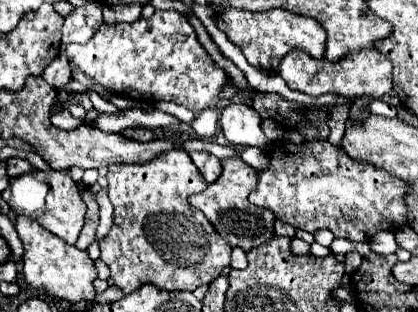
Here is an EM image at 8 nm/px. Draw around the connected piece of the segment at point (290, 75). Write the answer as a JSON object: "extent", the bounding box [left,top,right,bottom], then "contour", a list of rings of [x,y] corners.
{"extent":[277,47,391,97],"contour":[[[365,47],[361,51],[349,53],[337,63],[331,63],[327,59],[313,59],[305,51],[289,51],[277,69],[277,73],[285,79],[285,83],[301,91],[309,97],[321,97],[325,93],[341,93],[347,97],[359,97],[359,95],[371,95],[381,97],[391,91],[391,61],[381,55],[375,47]]]}

